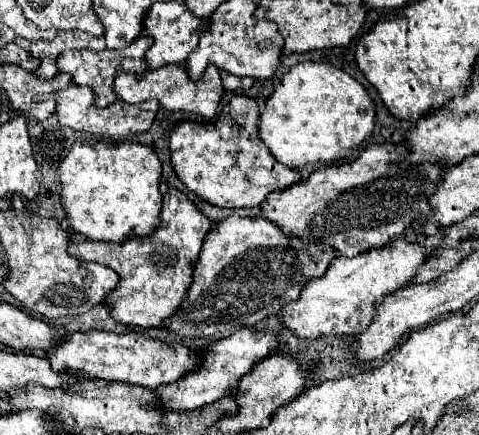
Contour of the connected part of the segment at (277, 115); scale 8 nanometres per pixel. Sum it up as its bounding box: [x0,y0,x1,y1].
[259,61,375,169]

